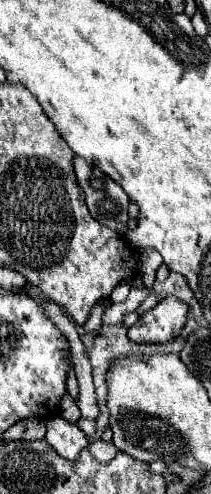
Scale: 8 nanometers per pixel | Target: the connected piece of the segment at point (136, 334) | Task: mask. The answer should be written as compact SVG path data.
M174 296L162 298L152 310L138 318L138 322L128 330L128 336L140 344L168 342L184 328L186 314L188 306L182 300Z

